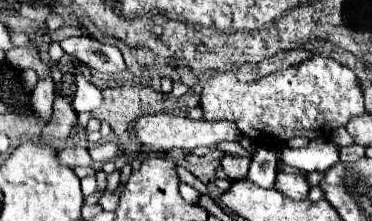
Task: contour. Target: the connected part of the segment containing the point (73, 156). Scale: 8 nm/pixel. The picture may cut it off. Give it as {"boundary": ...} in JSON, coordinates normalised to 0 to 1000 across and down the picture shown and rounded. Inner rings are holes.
{"boundary":[[[194,661],[194,670],[172,670],[156,688],[156,715],[167,742],[177,742],[183,760],[204,760],[204,751],[242,751],[253,742],[237,679],[220,661]]]}

